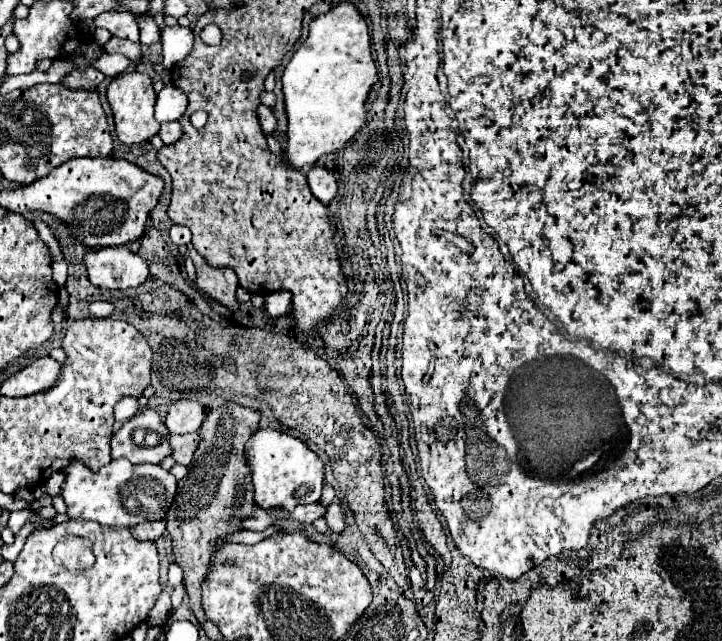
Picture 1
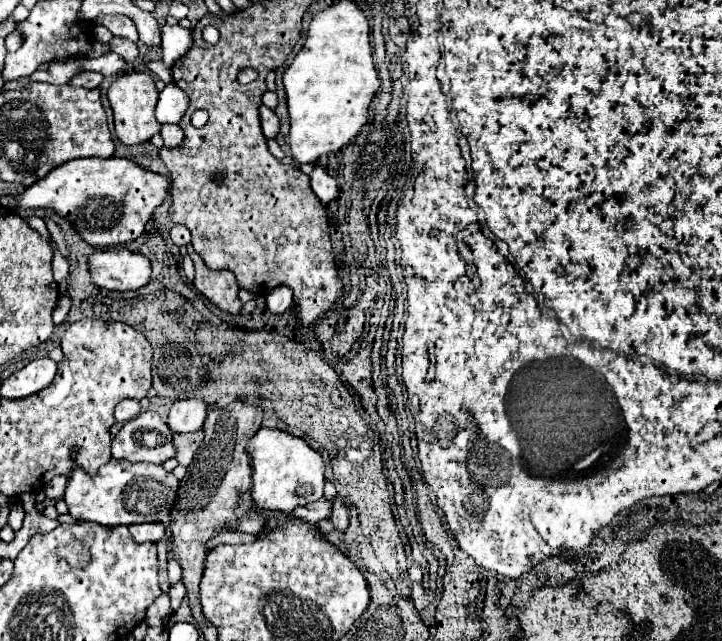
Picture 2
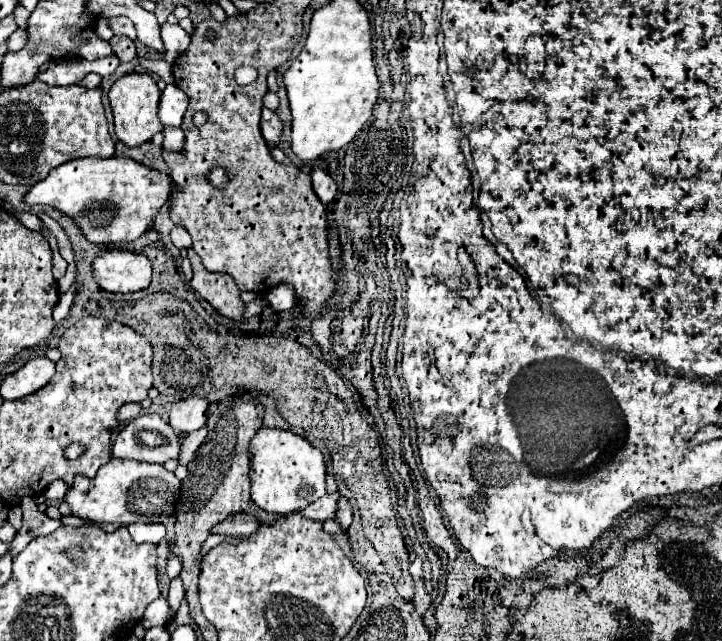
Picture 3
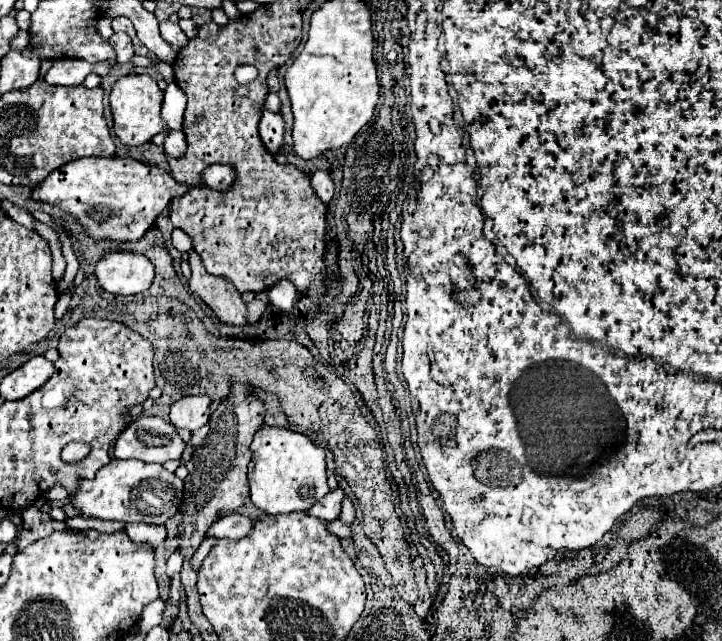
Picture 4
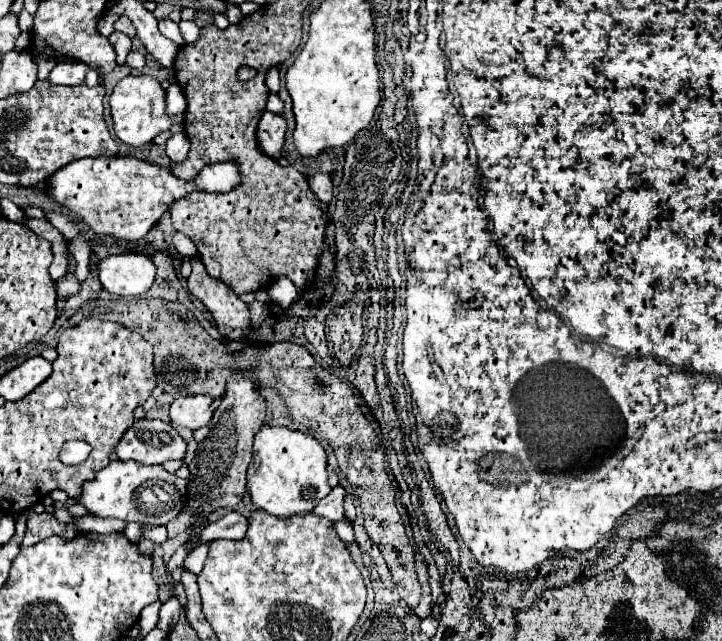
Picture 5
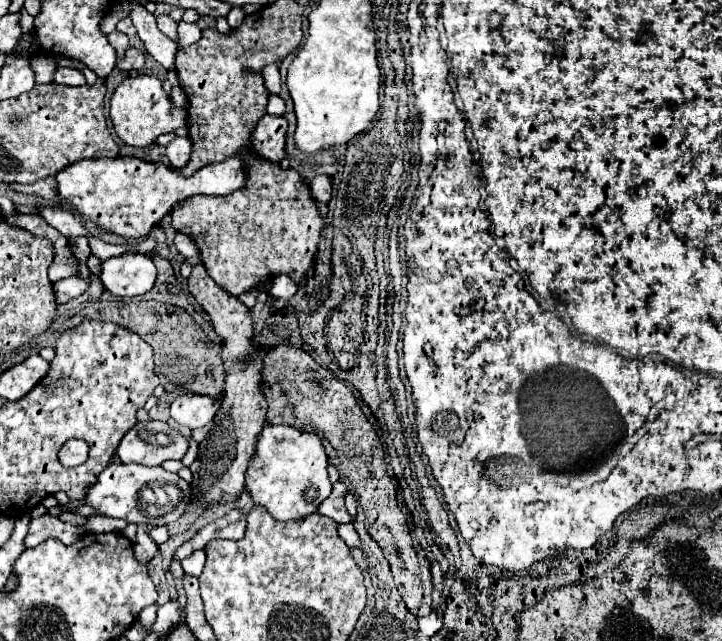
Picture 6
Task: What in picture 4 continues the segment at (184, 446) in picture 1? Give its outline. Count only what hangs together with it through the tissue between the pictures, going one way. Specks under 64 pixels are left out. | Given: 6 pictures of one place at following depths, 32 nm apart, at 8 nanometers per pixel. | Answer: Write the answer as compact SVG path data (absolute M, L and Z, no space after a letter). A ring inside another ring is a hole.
M205 425L202 428L192 432L192 436L190 436L190 440L186 442L186 448L184 448L184 452L182 452L182 458L180 458L180 462L182 462L182 464L186 464L186 462L192 458L192 452L194 452L194 448L202 444L202 440L205 440L209 431L209 426Z

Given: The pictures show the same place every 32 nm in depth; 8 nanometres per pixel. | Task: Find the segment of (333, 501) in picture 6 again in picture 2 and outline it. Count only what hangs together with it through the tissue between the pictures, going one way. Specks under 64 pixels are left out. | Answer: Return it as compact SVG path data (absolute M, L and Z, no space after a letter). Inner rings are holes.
M320 498L320 500L316 500L316 502L312 502L312 504L304 506L304 508L296 508L292 516L296 520L306 520L306 522L312 522L314 524L314 522L330 516L330 506L332 506L330 500Z

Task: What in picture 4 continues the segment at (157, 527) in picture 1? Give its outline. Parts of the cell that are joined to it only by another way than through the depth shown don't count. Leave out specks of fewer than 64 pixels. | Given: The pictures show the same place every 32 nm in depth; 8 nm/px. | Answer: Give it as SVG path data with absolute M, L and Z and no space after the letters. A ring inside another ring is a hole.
M128 524L126 526L128 536L136 544L152 544L158 546L166 540L166 526L148 526L148 524Z

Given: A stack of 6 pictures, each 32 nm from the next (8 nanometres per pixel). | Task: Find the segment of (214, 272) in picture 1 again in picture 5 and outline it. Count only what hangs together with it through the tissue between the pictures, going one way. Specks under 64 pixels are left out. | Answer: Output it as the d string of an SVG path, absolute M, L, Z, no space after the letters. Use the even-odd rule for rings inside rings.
M192 256L190 264L192 276L188 278L188 290L202 300L202 304L212 312L220 334L232 342L228 352L240 350L240 342L244 340L242 336L250 328L248 306L228 288L228 284L212 280L198 256Z

